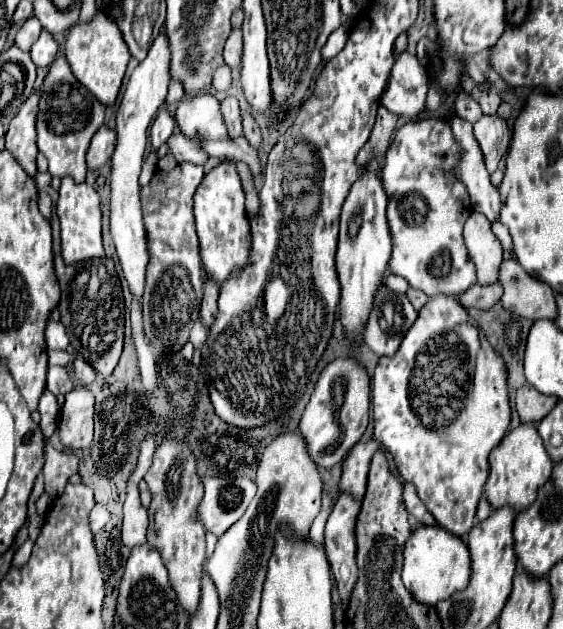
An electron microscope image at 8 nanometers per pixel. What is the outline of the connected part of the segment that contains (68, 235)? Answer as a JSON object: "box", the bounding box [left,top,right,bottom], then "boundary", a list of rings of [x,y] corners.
{"box":[55,177,105,265],"boundary":[[[71,177],[61,179],[59,199],[55,209],[59,223],[61,223],[61,255],[65,265],[73,265],[83,259],[97,259],[105,257],[103,243],[101,243],[101,207],[99,207],[99,193],[87,185],[77,185]]]}

